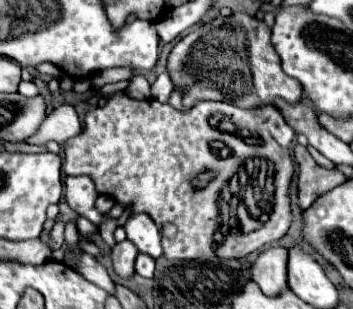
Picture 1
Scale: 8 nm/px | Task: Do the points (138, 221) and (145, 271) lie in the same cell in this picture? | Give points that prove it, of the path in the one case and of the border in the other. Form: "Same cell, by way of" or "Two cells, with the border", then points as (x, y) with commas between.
Two cells, with the border (139, 253), (146, 254), (147, 256), (150, 256), (152, 257), (152, 259), (155, 260)

